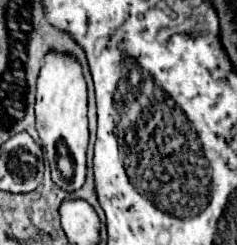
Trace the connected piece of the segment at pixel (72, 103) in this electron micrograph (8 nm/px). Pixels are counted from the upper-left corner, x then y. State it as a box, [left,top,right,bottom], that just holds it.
[35,49,89,191]

